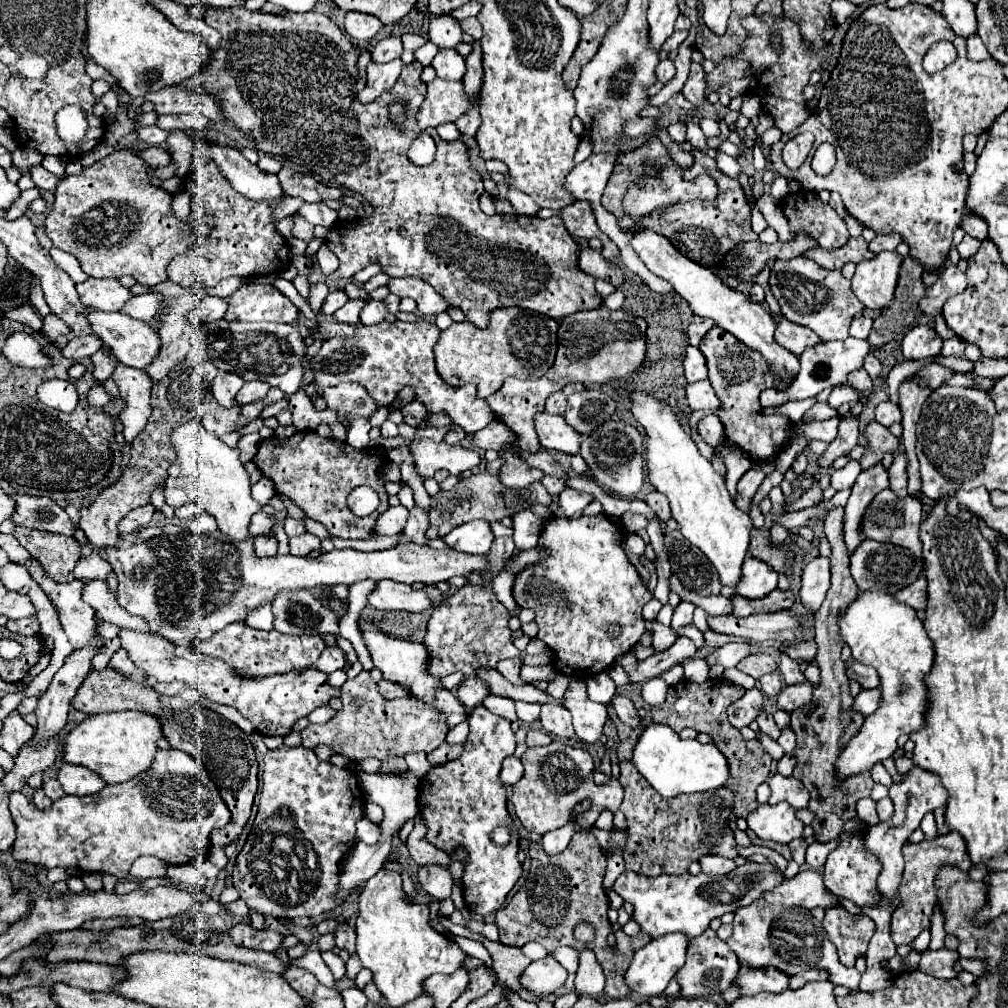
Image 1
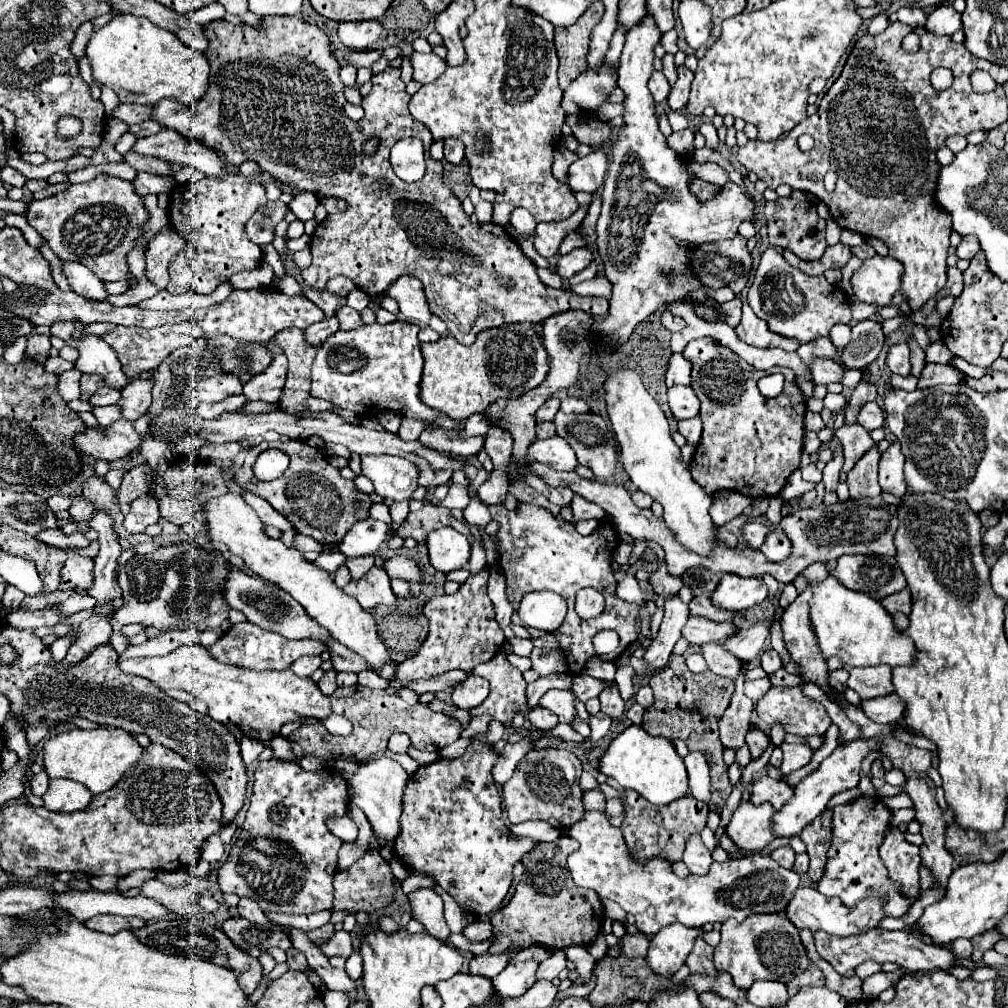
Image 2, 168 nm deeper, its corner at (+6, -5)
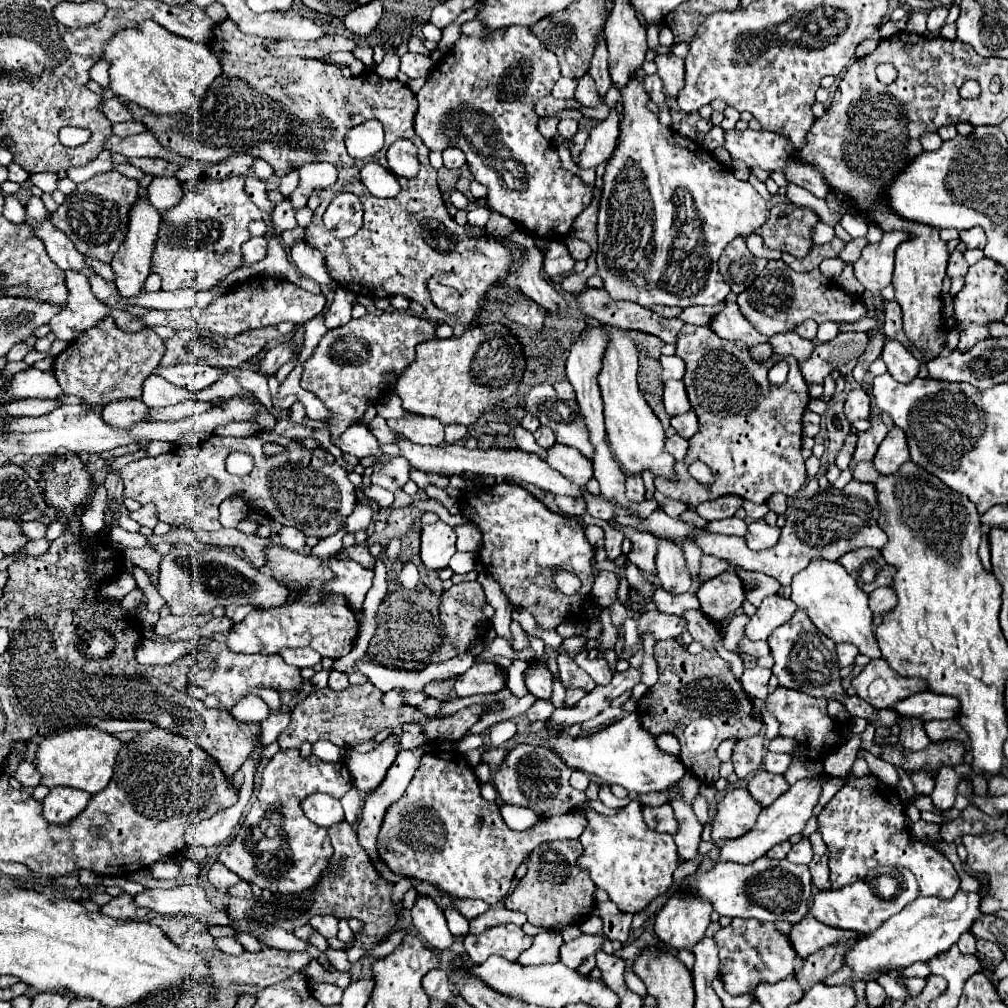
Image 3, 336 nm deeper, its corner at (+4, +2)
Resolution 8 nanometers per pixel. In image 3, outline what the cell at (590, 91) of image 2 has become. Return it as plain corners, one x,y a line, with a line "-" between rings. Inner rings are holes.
561,77
559,83
553,87
553,97
555,99
573,99
577,89
577,79
575,77

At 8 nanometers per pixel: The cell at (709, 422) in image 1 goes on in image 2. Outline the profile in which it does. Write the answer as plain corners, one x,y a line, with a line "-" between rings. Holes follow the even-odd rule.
695,416
695,418
691,418
691,420
679,420
679,422
677,422
677,430
685,436
687,444
697,446
699,440
701,440
701,432
703,432
701,418

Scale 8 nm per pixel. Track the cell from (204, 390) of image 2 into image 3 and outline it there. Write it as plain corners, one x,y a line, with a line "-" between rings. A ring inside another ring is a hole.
181,363
181,365
173,365
173,367
159,367
157,373
161,377
165,377
169,383
195,393
195,391
211,387
227,371
219,369
219,367
211,367
211,365

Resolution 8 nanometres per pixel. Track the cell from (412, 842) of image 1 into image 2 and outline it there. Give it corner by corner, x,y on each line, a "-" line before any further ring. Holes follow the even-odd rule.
409,870
407,878
405,878
403,884
401,884
401,888
403,888
405,894
409,894
409,892
413,892
413,890
417,890
417,888
433,888
433,886
435,886
435,882
433,882
429,876
415,874
415,872
411,872
411,870

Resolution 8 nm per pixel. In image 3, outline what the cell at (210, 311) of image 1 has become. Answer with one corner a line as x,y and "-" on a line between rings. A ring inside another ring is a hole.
113,317
101,319
95,327
81,333
59,357
55,357
53,373
65,393
83,397
85,403
111,403
117,399
139,397
145,377
149,377
165,355
165,339
145,327
127,333
115,325

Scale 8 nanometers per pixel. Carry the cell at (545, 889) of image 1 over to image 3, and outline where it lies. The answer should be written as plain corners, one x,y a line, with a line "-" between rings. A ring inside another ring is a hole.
579,839
551,841
533,849
527,859
527,875
505,899
505,907
525,913
531,925
551,931
579,925
595,907
595,883
577,867
577,855
581,855

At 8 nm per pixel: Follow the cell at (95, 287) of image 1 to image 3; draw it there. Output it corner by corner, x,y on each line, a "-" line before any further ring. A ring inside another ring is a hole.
27,219
27,223
41,237
51,261
61,271
77,271
85,277
93,275
93,269
85,263
85,257
73,247
73,243
63,235
63,231
57,231
49,221
43,221
41,225
35,225
35,221

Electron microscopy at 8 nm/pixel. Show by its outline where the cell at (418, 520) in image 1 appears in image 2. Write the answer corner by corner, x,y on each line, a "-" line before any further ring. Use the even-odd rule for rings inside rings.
361,456
361,472
373,482
375,494
395,500
411,500
419,470
399,456

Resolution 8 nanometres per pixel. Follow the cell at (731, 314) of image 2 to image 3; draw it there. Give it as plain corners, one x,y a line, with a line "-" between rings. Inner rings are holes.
721,301
717,305
709,305
709,307
689,307
683,311
681,319
685,323
693,323
693,325
711,325
713,317
727,305
727,301

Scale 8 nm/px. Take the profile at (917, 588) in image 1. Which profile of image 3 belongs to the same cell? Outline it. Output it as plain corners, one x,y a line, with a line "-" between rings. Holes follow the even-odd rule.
893,587
875,589
869,595
869,607
875,615
887,615
895,605
897,605
897,593
893,591

